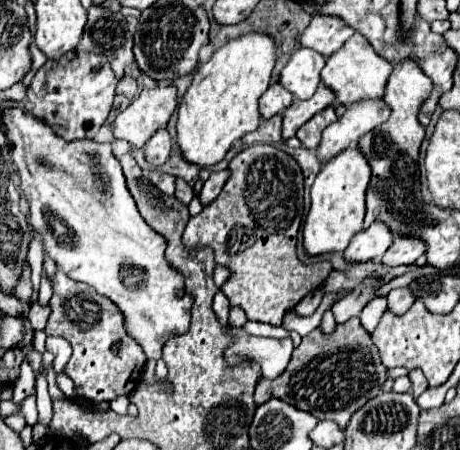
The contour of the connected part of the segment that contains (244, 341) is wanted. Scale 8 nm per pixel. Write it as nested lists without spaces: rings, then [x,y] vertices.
[[[233,328],[231,334],[235,336],[235,340],[225,352],[229,364],[237,364],[237,360],[259,362],[263,378],[267,380],[275,380],[279,374],[283,374],[293,354],[291,338],[283,338],[283,340],[257,338],[245,334],[241,328]]]

